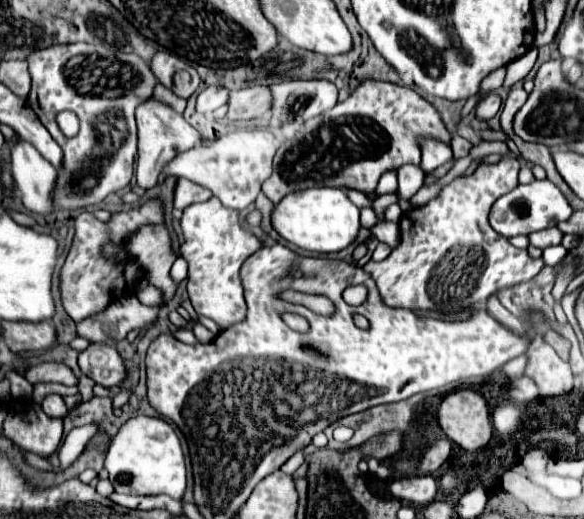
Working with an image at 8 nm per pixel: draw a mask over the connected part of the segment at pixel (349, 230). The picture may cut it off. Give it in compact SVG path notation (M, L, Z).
M304 188L286 194L270 212L272 228L290 244L320 254L344 250L360 230L360 208L356 208L342 188Z

